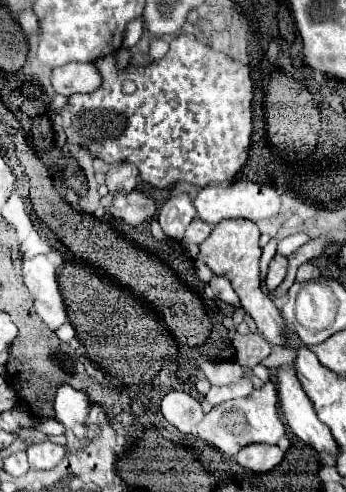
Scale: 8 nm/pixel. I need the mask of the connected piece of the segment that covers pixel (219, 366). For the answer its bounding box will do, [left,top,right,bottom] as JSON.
[197,356,245,386]

